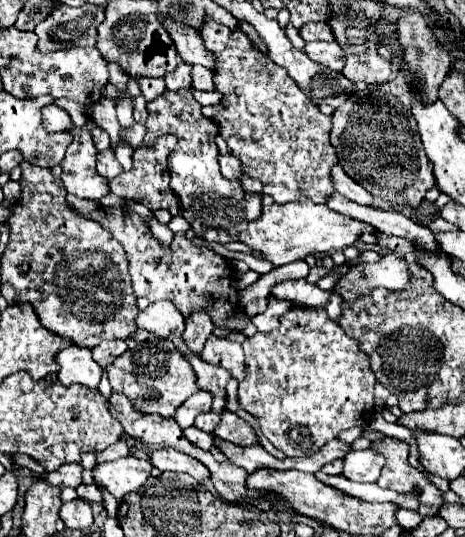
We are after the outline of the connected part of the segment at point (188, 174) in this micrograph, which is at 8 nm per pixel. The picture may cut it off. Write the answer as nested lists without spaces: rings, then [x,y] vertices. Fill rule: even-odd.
[[[165,90],[157,100],[147,104],[147,110],[147,136],[143,140],[143,146],[151,146],[161,134],[177,134],[179,138],[177,148],[173,150],[173,154],[169,154],[169,172],[173,192],[177,192],[181,198],[183,218],[191,224],[197,236],[209,242],[227,244],[239,240],[239,232],[245,230],[247,222],[257,218],[257,212],[261,212],[261,200],[259,196],[245,194],[239,184],[227,182],[221,176],[217,162],[219,150],[215,146],[215,136],[219,136],[217,122],[201,114],[201,104],[187,90]],[[211,210],[215,210],[215,220],[219,220],[221,216],[223,228],[219,228],[219,222],[217,226],[211,226]]]

